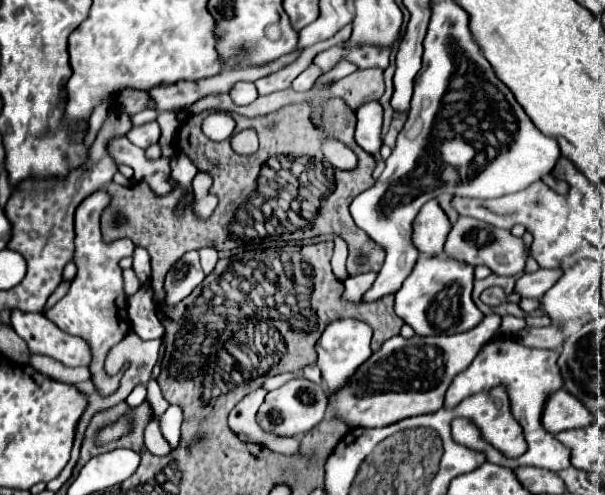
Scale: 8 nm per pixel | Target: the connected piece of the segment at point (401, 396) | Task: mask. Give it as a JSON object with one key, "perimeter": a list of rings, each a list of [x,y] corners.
{"perimeter":[[[488,314],[478,326],[462,334],[428,338],[394,336],[386,340],[342,388],[328,394],[328,408],[332,408],[334,416],[348,428],[378,428],[416,414],[440,410],[452,378],[476,358],[482,344],[492,340],[500,328],[500,320],[502,318],[498,314]]]}

